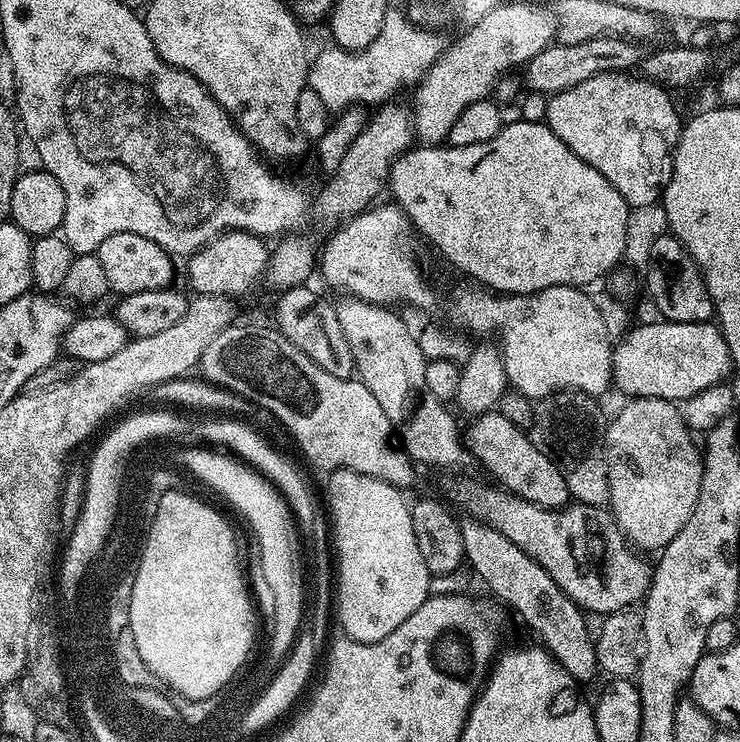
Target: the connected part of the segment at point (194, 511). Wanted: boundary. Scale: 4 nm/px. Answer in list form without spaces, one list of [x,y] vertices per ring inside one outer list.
[[[182,499],[174,505],[167,504],[160,507],[160,517],[157,517],[156,528],[150,530],[152,535],[148,539],[148,548],[145,551],[144,567],[136,574],[131,594],[131,613],[127,629],[134,634],[134,646],[139,663],[144,664],[157,676],[159,683],[169,684],[180,696],[185,696],[191,702],[208,699],[231,684],[239,667],[249,663],[252,651],[248,649],[248,639],[252,637],[252,615],[248,613],[248,600],[244,600],[244,584],[240,584],[240,572],[236,572],[236,552],[232,552],[232,536],[228,536],[228,528],[224,528],[224,520],[216,516],[216,512],[208,512],[204,504],[196,504],[196,500]]]

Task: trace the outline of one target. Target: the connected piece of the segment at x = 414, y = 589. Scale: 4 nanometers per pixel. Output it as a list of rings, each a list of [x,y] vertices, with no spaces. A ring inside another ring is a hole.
[[[345,468],[335,469],[329,476],[332,477],[328,480],[326,512],[330,517],[330,536],[334,541],[334,564],[337,569],[340,567],[340,573],[337,571],[334,576],[334,616],[336,620],[340,619],[340,624],[344,627],[343,635],[347,639],[357,640],[363,644],[373,644],[386,638],[386,634],[398,630],[398,626],[402,626],[402,622],[406,622],[406,618],[410,618],[410,614],[414,614],[414,610],[418,610],[418,606],[422,606],[422,602],[428,599],[427,582],[430,574],[426,570],[426,564],[422,562],[422,554],[418,554],[418,542],[414,538],[412,525],[412,510],[409,501],[404,501],[405,493],[401,489],[382,482],[378,478],[370,478],[366,474],[358,474]]]

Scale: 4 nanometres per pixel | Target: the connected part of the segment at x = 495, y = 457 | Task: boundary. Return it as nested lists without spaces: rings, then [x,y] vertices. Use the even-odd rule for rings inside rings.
[[[498,410],[481,412],[471,421],[462,439],[477,465],[481,464],[499,487],[505,492],[521,496],[526,502],[534,502],[543,508],[562,508],[569,503],[568,487],[558,474],[558,466],[534,446],[531,435],[525,429],[514,426]],[[496,479],[496,480],[495,480]]]

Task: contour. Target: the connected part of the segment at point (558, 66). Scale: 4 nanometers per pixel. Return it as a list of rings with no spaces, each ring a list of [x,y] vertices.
[[[587,40],[584,46],[576,44],[553,43],[542,49],[536,57],[523,65],[524,80],[531,91],[555,94],[570,86],[578,86],[578,82],[586,82],[586,78],[594,78],[603,72],[632,70],[644,59],[646,52],[639,43],[630,40],[619,42],[594,42]]]

